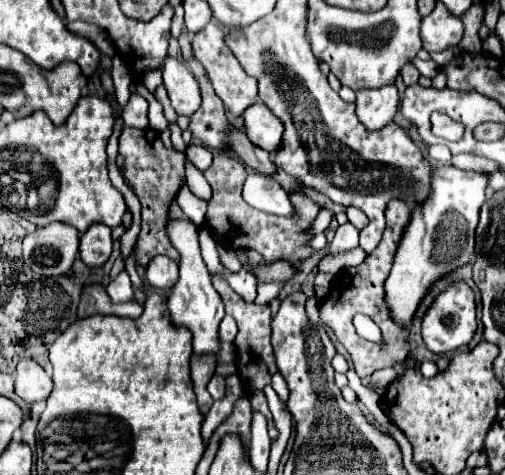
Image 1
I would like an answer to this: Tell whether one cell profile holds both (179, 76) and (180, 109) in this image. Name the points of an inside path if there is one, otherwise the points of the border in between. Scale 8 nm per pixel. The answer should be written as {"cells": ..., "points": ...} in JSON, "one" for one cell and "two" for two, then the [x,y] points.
{"cells":"one","points":[[188,108]]}

